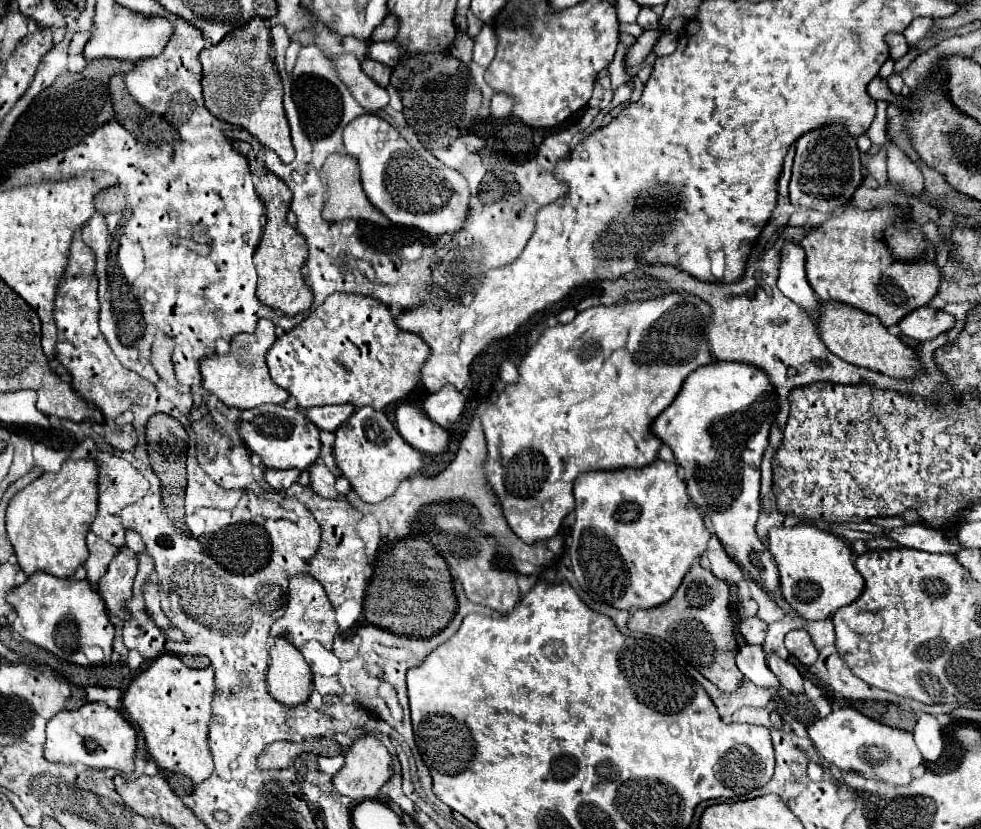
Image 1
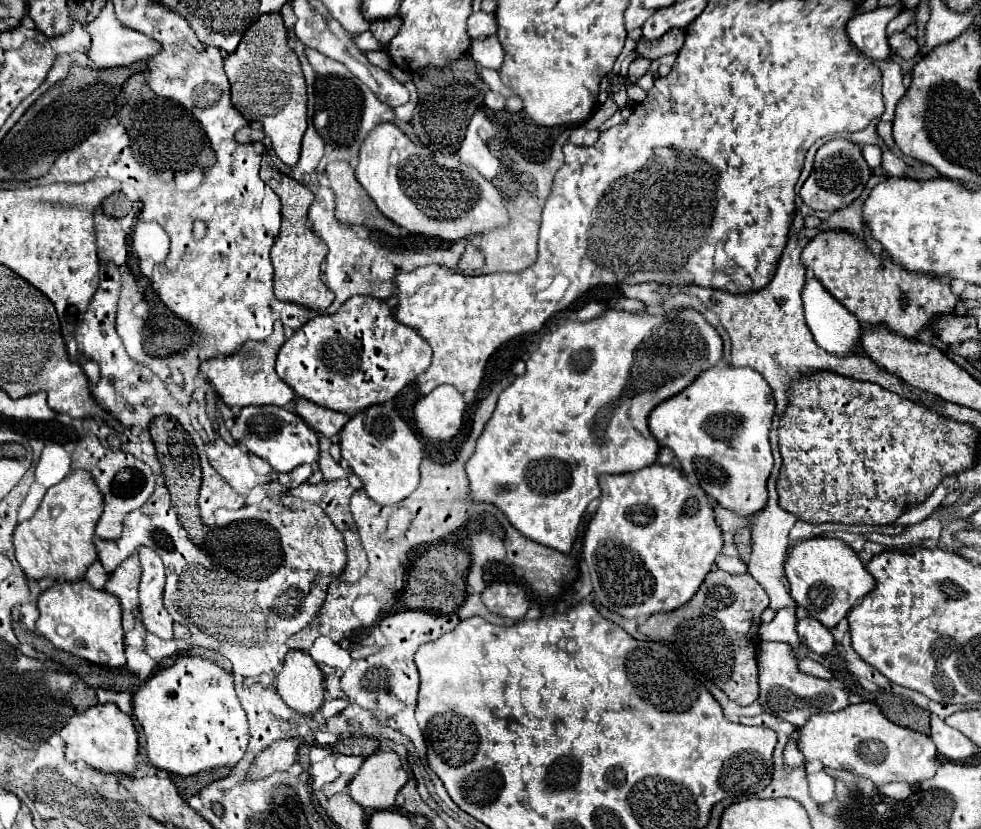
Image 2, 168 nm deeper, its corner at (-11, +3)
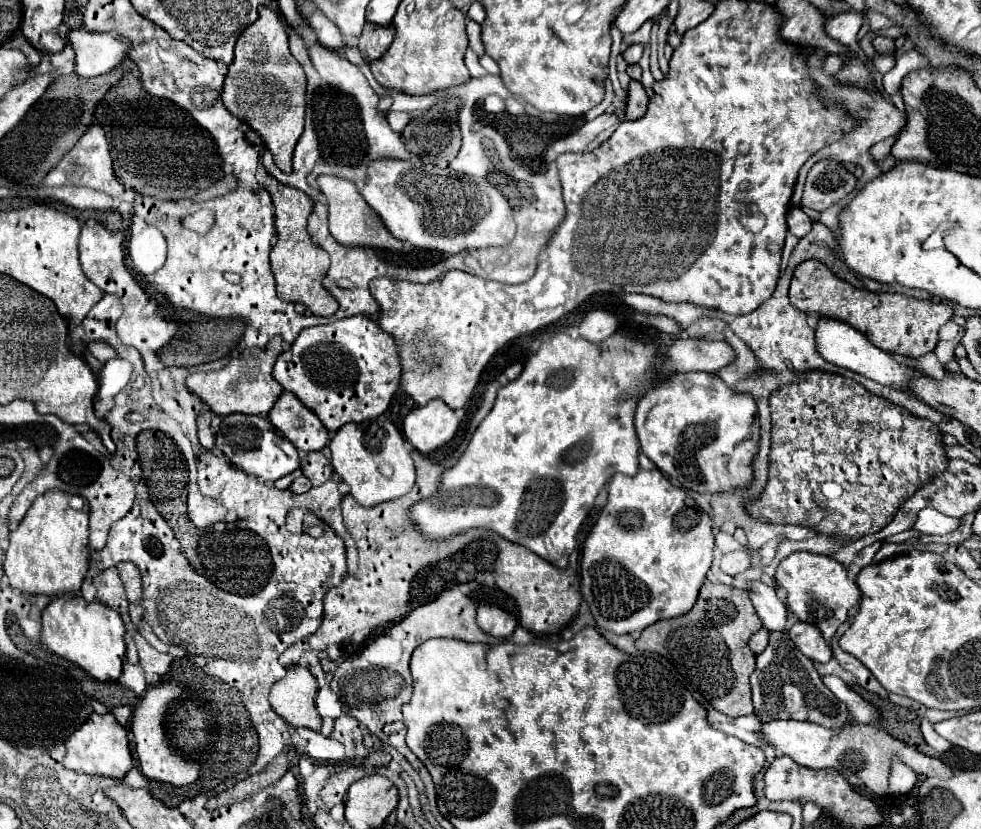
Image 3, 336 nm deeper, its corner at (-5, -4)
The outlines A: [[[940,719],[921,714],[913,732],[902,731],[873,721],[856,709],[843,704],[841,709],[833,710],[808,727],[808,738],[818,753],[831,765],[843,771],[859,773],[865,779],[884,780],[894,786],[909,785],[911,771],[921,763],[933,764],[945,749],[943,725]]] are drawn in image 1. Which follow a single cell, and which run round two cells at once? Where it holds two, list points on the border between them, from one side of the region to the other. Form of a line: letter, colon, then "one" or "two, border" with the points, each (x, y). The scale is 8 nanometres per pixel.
A: two, border (913, 732), (913, 741), (923, 761)

